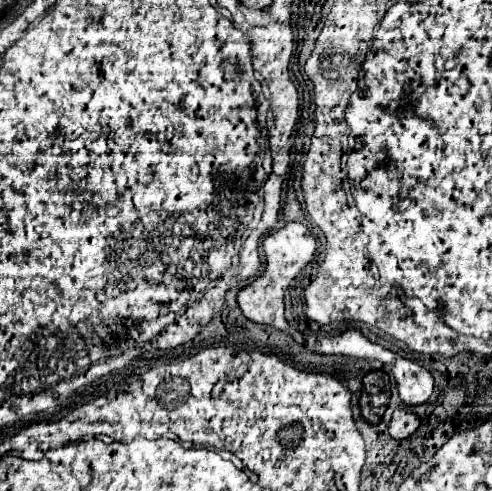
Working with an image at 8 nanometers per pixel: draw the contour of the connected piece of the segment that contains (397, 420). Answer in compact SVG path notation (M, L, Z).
M398 409L398 411L394 411L392 421L390 421L390 435L396 441L402 441L402 439L410 437L418 427L420 427L420 417L416 413Z

